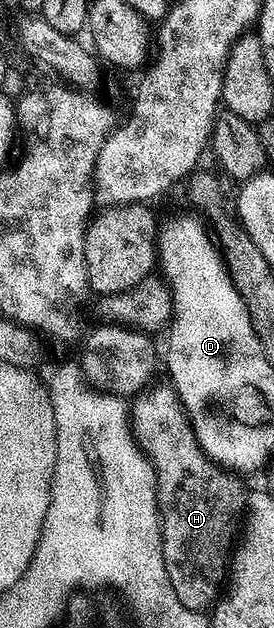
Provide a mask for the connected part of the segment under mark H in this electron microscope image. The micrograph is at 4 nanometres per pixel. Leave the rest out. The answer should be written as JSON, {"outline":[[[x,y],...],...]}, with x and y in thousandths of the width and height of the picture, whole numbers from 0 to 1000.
{"outline":[[[617,610],[551,611],[471,640],[467,678],[493,705],[555,737],[577,771],[577,838],[591,841],[591,882],[628,941],[672,967],[752,973],[799,955],[832,919],[861,850],[905,809],[905,779],[883,774],[872,755],[814,745],[737,717],[693,664],[650,624]]]}

